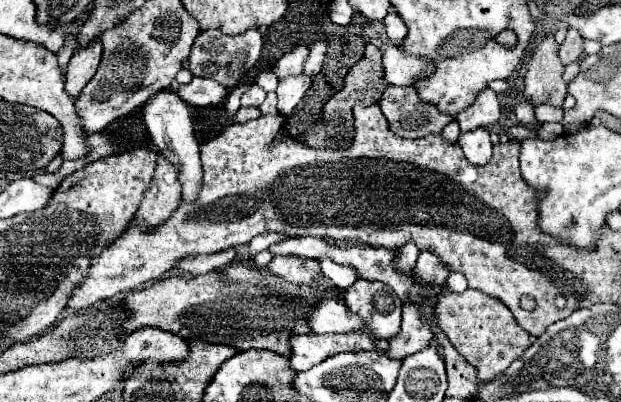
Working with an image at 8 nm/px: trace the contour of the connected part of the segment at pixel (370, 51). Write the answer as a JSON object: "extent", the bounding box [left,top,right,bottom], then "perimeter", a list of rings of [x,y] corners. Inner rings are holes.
{"extent":[302,44,390,148],"perimeter":[[[368,44],[366,46],[366,52],[362,56],[360,62],[356,62],[346,78],[344,78],[344,88],[338,90],[324,106],[324,118],[312,126],[304,136],[302,136],[302,142],[312,146],[312,148],[342,148],[342,144],[348,144],[352,140],[352,108],[356,104],[378,104],[378,100],[382,98],[384,90],[388,88],[390,84],[386,82],[384,78],[384,66],[382,66],[382,52],[378,46],[374,44]]]}

